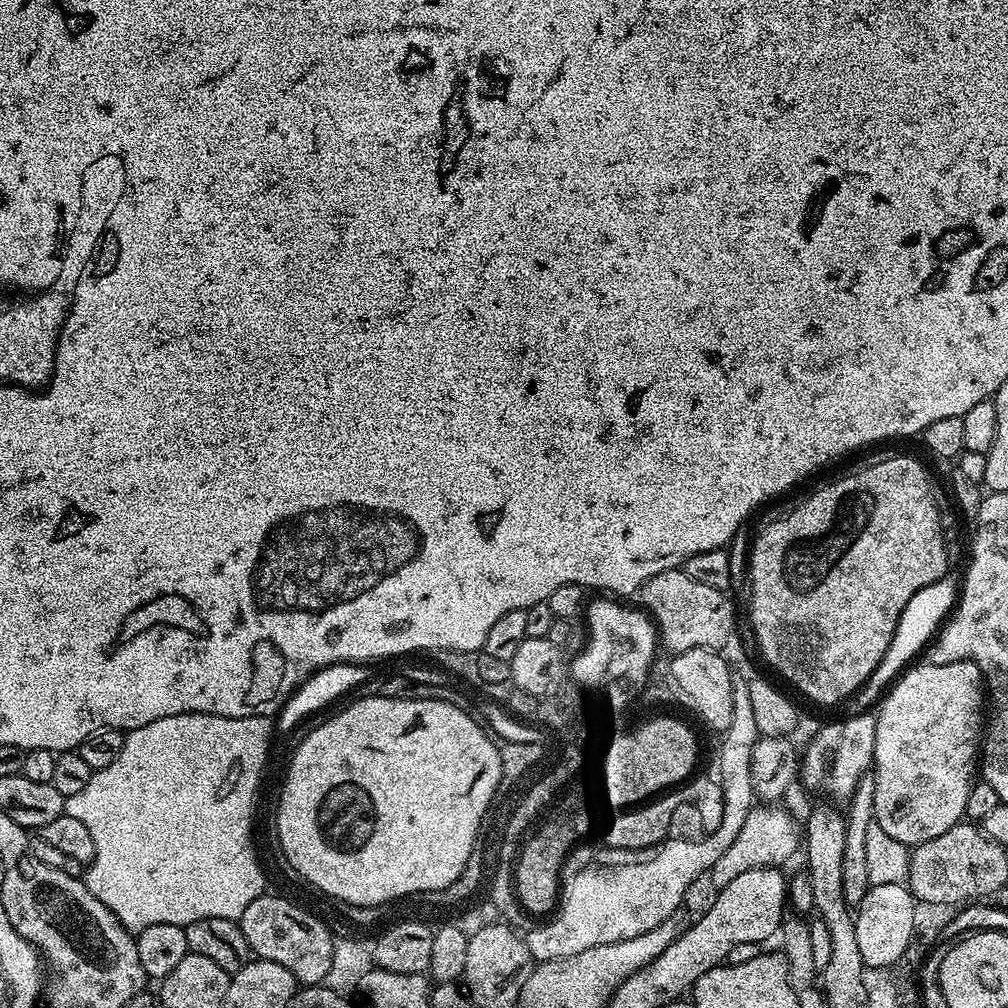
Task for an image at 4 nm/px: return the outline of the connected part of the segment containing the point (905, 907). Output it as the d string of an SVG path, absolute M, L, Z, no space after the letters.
M903 883L894 885L874 885L862 898L854 912L858 951L862 954L865 969L888 968L896 964L908 952L916 936L914 930L914 910L917 899Z

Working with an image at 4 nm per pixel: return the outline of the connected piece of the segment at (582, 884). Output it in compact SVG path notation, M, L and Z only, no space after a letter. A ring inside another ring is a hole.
M743 678L733 679L732 694L734 710L730 713L730 726L719 737L720 749L716 752L715 775L724 799L718 830L707 833L703 837L705 840L696 840L685 848L657 847L649 855L653 855L649 860L632 858L629 864L588 864L569 880L567 877L554 915L547 922L537 923L540 924L537 928L529 927L524 936L533 961L561 960L570 958L570 954L582 954L582 950L594 950L594 946L638 938L638 934L646 934L654 930L654 926L673 919L688 887L703 872L704 875L711 873L714 862L718 862L730 847L730 842L734 842L738 830L742 830L742 822L746 822L746 814L750 814L754 807L752 755L761 735L754 723L754 706L750 703L750 690L746 690Z

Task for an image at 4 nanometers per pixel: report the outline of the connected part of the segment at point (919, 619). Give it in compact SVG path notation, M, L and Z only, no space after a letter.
M949 572L938 580L932 582L929 586L924 586L922 590L918 590L913 598L906 604L902 617L898 620L898 626L895 628L894 638L891 639L890 646L883 656L882 662L875 668L871 678L859 689L855 696L851 697L848 706L851 711L865 711L872 702L873 704L883 695L883 692L889 687L889 684L901 673L901 670L909 665L910 661L920 650L933 639L937 630L943 625L951 610L955 607L960 589L959 575Z

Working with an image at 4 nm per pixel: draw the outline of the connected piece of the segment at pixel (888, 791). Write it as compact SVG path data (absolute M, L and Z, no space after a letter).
M969 660L950 662L949 664L923 663L918 665L917 668L914 668L915 666L909 667L891 685L890 691L879 701L880 712L877 711L875 713L876 737L874 738L874 754L872 755L872 763L874 765L874 806L877 810L882 810L882 816L884 812L882 825L886 834L907 846L930 842L930 838L938 838L938 834L946 834L946 830L950 830L955 824L959 824L965 819L966 798L970 798L970 790L974 783L972 775L975 772L977 775L978 772L978 749L982 744L982 725L986 720L984 713L986 708L986 685L984 677L980 675L980 667L978 665Z

